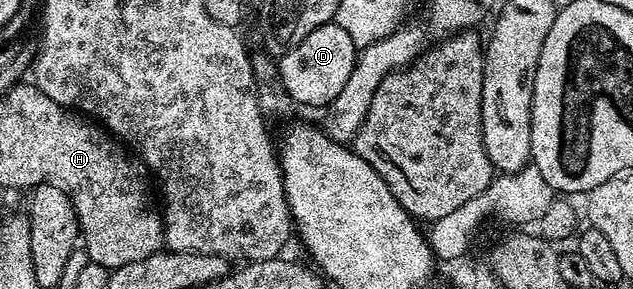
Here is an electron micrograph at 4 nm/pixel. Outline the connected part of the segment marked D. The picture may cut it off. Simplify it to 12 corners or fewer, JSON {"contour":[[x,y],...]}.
{"contour":[[337,22],[277,61],[287,97],[325,109],[356,63]]}

